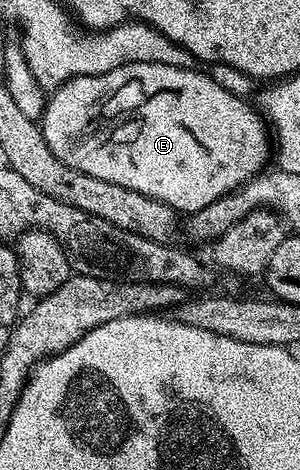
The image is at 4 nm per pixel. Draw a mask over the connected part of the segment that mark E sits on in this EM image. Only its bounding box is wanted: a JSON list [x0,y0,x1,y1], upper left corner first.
[38,63,270,213]

